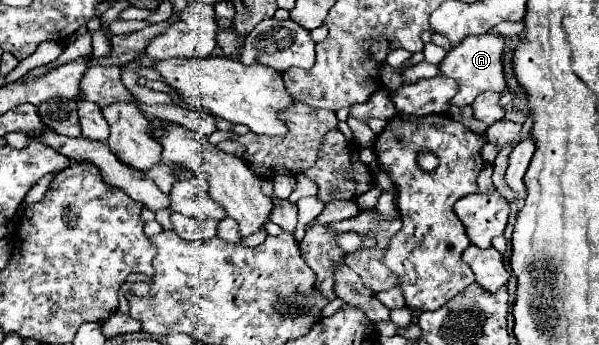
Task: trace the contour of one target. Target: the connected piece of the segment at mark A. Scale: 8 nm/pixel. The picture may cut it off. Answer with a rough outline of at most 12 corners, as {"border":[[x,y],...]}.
{"border":[[502,35],[466,37],[440,73],[460,85],[452,105],[506,91]]}

